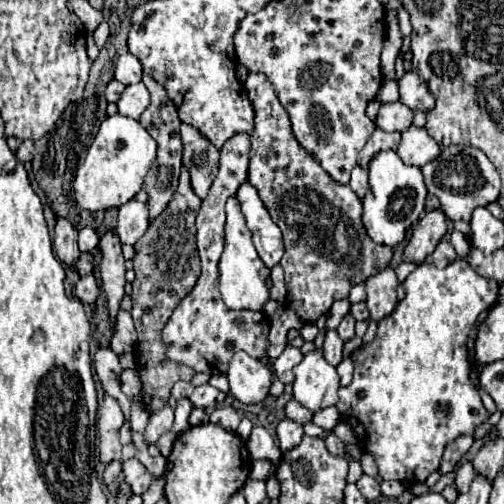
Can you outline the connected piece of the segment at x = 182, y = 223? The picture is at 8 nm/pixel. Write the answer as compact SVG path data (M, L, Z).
M183 166L173 200L149 224L143 238L135 244L135 258L133 258L135 282L133 282L133 296L131 296L133 298L131 316L139 334L139 344L137 344L139 370L137 372L143 382L143 402L149 412L159 410L167 404L171 388L177 380L189 382L195 376L193 368L181 362L173 362L165 356L161 332L165 324L169 322L177 304L193 290L199 278L201 268L199 268L199 254L195 246L195 216L197 216L199 204L201 204L201 198L193 192L189 184L189 172Z

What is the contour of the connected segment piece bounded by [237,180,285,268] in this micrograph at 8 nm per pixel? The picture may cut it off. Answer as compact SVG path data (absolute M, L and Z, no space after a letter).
M245 180L237 190L237 200L241 204L241 210L247 218L247 226L253 234L253 244L259 252L259 258L265 262L267 268L273 268L279 264L283 256L283 240L279 226L271 220L267 214L267 208L263 206L255 186Z

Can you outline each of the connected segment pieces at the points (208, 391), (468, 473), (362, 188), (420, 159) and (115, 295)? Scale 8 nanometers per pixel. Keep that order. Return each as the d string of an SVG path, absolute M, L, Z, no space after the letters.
M203 384L197 386L193 390L193 394L189 396L189 400L193 402L195 408L209 408L209 406L219 406L227 396L223 392L219 392L217 388L213 388L211 384Z
M465 462L465 464L459 468L457 478L455 478L455 484L457 484L459 492L467 492L469 486L471 486L471 482L473 482L473 478L475 478L473 464L471 464L471 462Z
M355 166L353 172L351 172L349 186L359 198L363 198L363 194L367 192L367 170L363 170L361 166Z
M411 126L409 130L403 132L401 144L397 148L397 154L403 158L403 162L413 164L413 166L425 166L439 154L441 146L429 136L425 128Z
M105 234L101 238L101 264L99 264L99 272L101 272L101 288L107 294L107 308L109 308L109 316L113 322L113 328L117 324L117 314L119 314L119 306L123 300L123 286L125 286L125 258L121 254L121 242L117 238L117 234Z

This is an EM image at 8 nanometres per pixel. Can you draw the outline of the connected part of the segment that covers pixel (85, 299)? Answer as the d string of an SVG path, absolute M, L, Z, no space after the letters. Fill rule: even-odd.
M89 274L89 276L83 276L83 278L77 282L77 286L75 286L73 292L75 292L75 296L77 296L83 304L95 304L95 300L97 300L97 296L99 296L101 290L99 290L93 274Z

